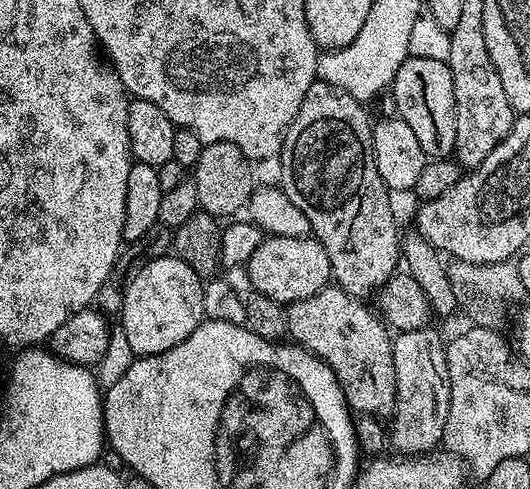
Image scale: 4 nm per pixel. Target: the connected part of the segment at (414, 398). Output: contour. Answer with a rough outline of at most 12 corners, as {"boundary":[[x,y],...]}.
{"boundary":[[433,327],[393,338],[388,441],[402,455],[442,445],[450,376]]}

